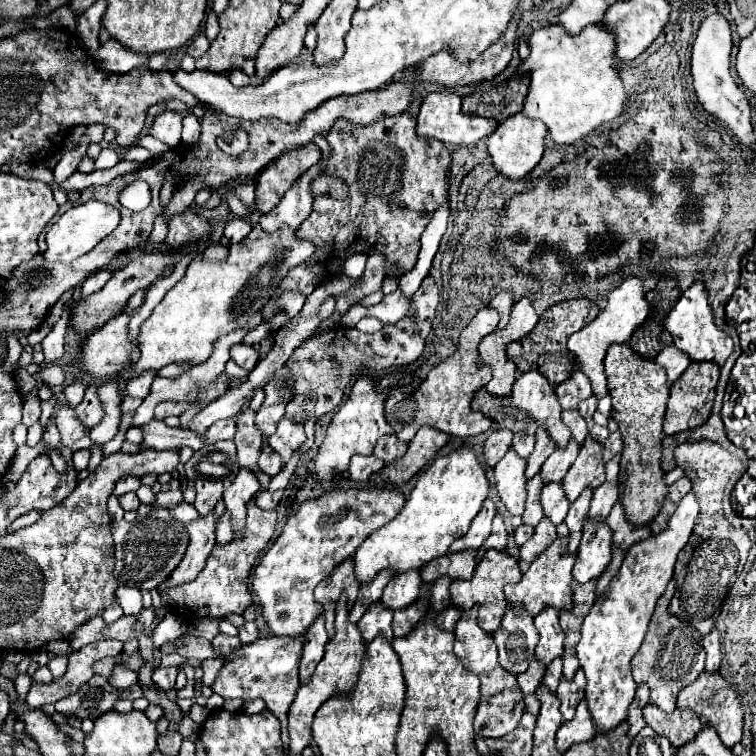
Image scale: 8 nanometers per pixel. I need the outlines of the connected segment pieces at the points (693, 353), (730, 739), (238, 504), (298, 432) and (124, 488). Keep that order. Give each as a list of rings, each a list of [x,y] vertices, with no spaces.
[[[695,280],[681,294],[681,298],[673,304],[673,308],[669,310],[669,314],[665,318],[665,328],[667,328],[667,332],[671,332],[673,344],[679,350],[687,352],[691,360],[709,360],[709,362],[715,362],[715,364],[723,366],[723,362],[733,352],[731,336],[715,326],[715,316],[713,316],[713,310],[711,310],[711,304],[709,304],[707,286],[705,286],[703,280]]]
[[[703,670],[695,682],[685,686],[677,696],[677,708],[691,708],[697,712],[703,724],[709,724],[717,730],[719,738],[727,748],[733,748],[741,740],[743,730],[743,708],[737,690],[721,676],[721,672],[707,672]]]
[[[239,468],[235,480],[231,482],[231,486],[223,494],[225,508],[231,512],[235,536],[243,534],[243,526],[245,526],[245,504],[247,504],[247,500],[251,500],[255,496],[257,490],[259,490],[259,482],[257,482],[253,470]]]
[[[281,418],[281,422],[277,424],[277,432],[273,436],[269,436],[269,446],[281,454],[283,462],[287,462],[291,458],[291,454],[303,442],[305,442],[303,424],[293,418]]]
[[[129,474],[129,476],[125,476],[125,478],[119,478],[119,480],[117,480],[117,486],[115,486],[115,496],[121,496],[121,494],[125,494],[125,492],[135,492],[139,486],[141,486],[139,476]]]

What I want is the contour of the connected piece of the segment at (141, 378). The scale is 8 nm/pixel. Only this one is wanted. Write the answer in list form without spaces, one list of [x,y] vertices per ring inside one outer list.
[[[153,370],[143,372],[143,374],[135,376],[135,378],[131,378],[131,380],[127,382],[125,390],[127,390],[131,396],[135,396],[135,398],[145,398],[147,392],[149,392],[149,386],[151,386],[151,382],[153,382],[153,378],[155,378]]]

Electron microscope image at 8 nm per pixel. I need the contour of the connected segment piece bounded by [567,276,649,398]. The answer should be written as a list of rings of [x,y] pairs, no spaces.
[[[629,276],[623,280],[623,284],[619,288],[615,288],[609,294],[609,302],[607,302],[605,310],[601,310],[599,316],[593,322],[589,322],[585,328],[581,328],[579,332],[569,336],[567,348],[575,354],[575,358],[579,358],[581,370],[589,376],[595,396],[601,398],[603,394],[607,394],[607,378],[603,372],[603,358],[605,358],[607,348],[611,344],[629,344],[631,334],[647,318],[647,314],[649,314],[649,302],[643,292],[643,280],[637,276]]]

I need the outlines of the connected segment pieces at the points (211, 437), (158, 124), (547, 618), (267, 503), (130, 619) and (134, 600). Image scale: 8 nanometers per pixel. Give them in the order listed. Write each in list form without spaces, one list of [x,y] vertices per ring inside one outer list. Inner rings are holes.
[[[227,418],[225,422],[215,422],[213,426],[209,426],[209,430],[205,432],[205,440],[209,444],[217,442],[217,440],[229,440],[235,436],[235,418]]]
[[[163,112],[157,116],[157,120],[151,126],[151,136],[155,136],[157,140],[175,146],[181,142],[181,122],[183,122],[183,114],[179,112]]]
[[[545,606],[545,612],[537,614],[535,618],[535,628],[539,634],[539,642],[535,648],[535,656],[547,666],[553,658],[563,654],[563,630],[557,620],[559,612],[553,610],[551,606]]]
[[[263,490],[261,494],[257,494],[255,502],[257,502],[257,506],[263,508],[263,510],[275,510],[277,504],[279,504],[279,500],[281,500],[281,496],[283,496],[283,490],[277,490],[277,492]]]
[[[121,616],[117,622],[107,626],[103,634],[105,634],[105,638],[115,638],[115,640],[121,640],[121,642],[137,640],[135,626],[137,626],[137,616]]]
[[[119,586],[117,588],[117,604],[123,610],[141,610],[141,594],[135,588],[127,588],[127,586]]]

